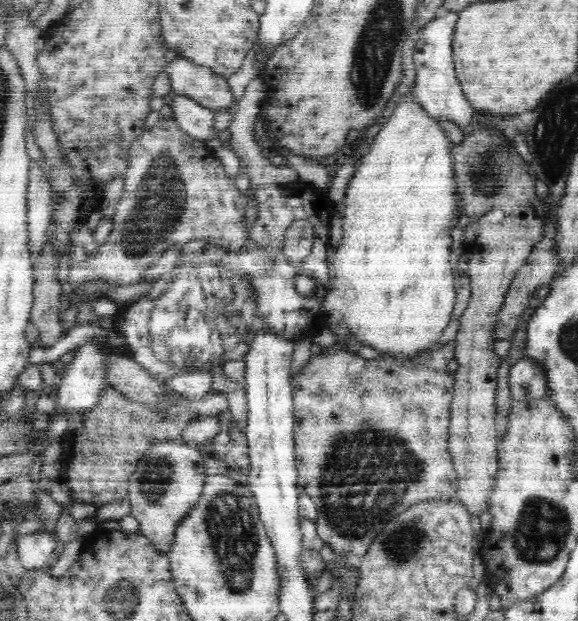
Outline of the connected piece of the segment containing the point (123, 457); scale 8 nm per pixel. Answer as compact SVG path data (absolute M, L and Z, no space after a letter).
M162 383L163 394L151 401L131 400L125 394L106 387L92 410L67 417L68 432L63 438L58 481L70 487L75 503L92 505L97 509L111 501L126 499L126 496L116 496L114 490L127 488L124 482L128 483L140 458L156 442L180 440L185 426L200 417L217 415L226 418L226 394L214 391L200 400L190 400Z

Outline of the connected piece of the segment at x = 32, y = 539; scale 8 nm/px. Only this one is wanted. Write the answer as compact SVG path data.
M49 528L47 532L35 531L34 533L23 535L17 539L17 552L20 563L28 570L44 569L46 565L51 565L55 558L56 541L58 536L53 535L53 528Z

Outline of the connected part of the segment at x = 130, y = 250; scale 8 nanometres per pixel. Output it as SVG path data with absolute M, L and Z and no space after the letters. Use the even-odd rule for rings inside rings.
M159 119L146 129L143 142L135 143L130 150L130 166L126 173L121 197L112 216L113 228L105 242L98 246L95 256L73 263L69 268L68 282L74 289L90 279L102 279L115 288L140 284L142 274L154 260L174 244L186 244L200 238L237 251L247 241L247 200L236 186L235 180L225 173L224 164L209 151L205 142L192 138L178 126L177 119Z

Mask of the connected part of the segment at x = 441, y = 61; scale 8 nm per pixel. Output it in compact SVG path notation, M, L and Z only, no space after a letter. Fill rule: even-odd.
M447 11L441 18L433 18L426 24L420 33L413 55L413 63L416 69L416 80L411 97L415 100L428 116L435 120L450 120L455 122L460 129L466 129L474 121L474 110L468 104L464 93L460 90L460 84L456 80L453 63L452 40L453 33L458 22L456 12Z

